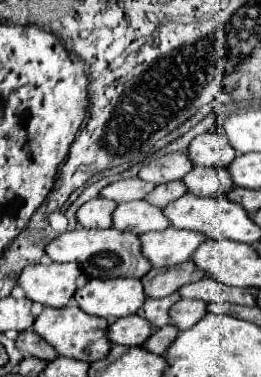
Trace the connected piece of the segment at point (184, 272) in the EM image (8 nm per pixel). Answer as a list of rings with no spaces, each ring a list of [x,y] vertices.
[[[192,260],[184,262],[184,264],[178,264],[174,268],[152,268],[148,274],[144,274],[140,278],[142,286],[144,286],[144,292],[146,296],[150,298],[164,298],[172,292],[176,292],[180,286],[184,284],[190,284],[190,282],[196,282],[200,278],[204,278],[206,274],[202,274],[202,270],[198,270]]]

